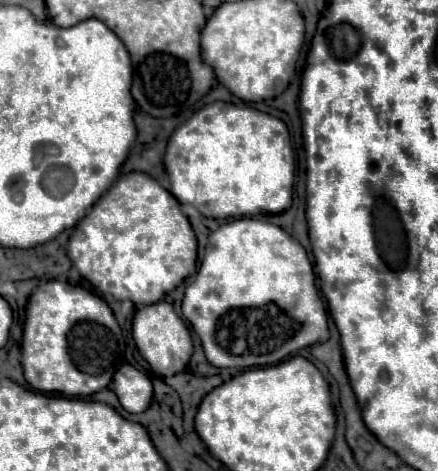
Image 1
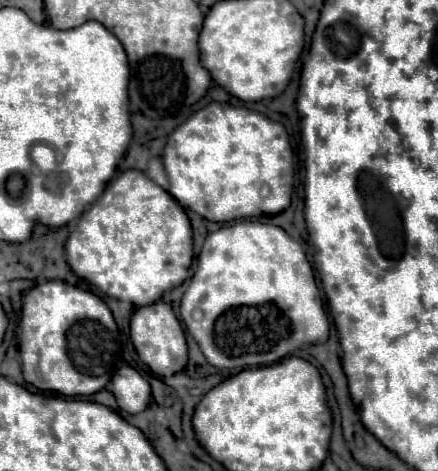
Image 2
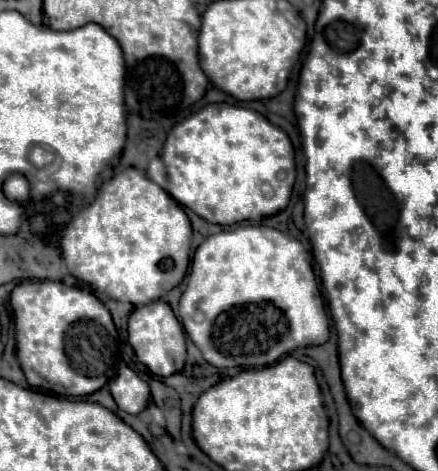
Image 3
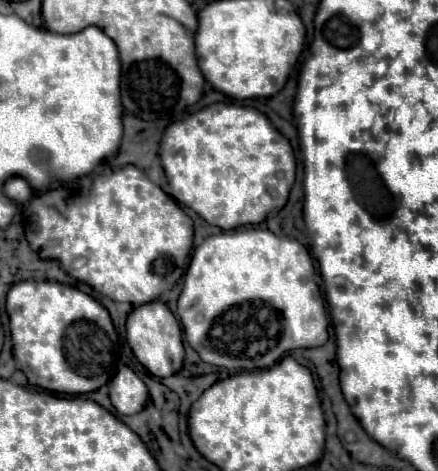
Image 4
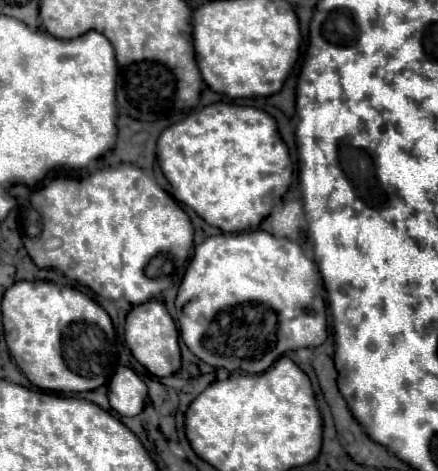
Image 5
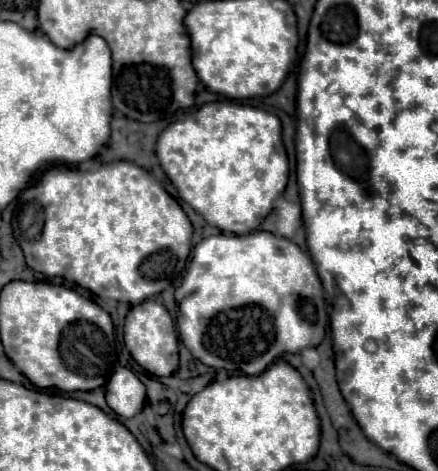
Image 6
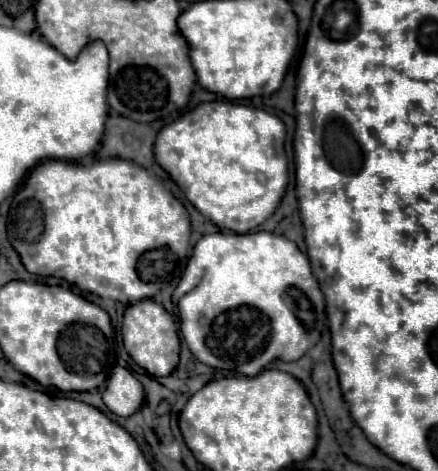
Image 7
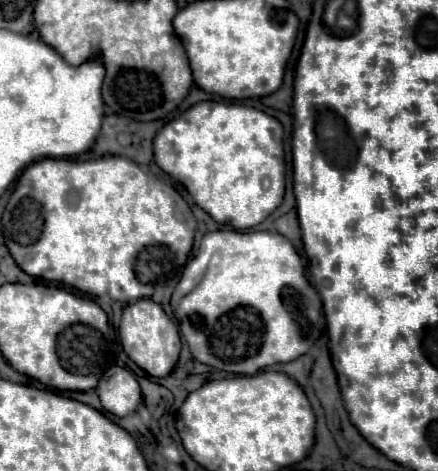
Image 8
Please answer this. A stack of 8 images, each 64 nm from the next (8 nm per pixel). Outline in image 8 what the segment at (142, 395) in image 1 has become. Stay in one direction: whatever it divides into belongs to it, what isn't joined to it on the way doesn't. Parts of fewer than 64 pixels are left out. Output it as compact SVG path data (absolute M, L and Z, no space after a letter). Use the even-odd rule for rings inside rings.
M112 366L104 372L96 392L100 396L104 410L114 416L132 414L136 406L142 402L142 394L136 378L120 366Z

